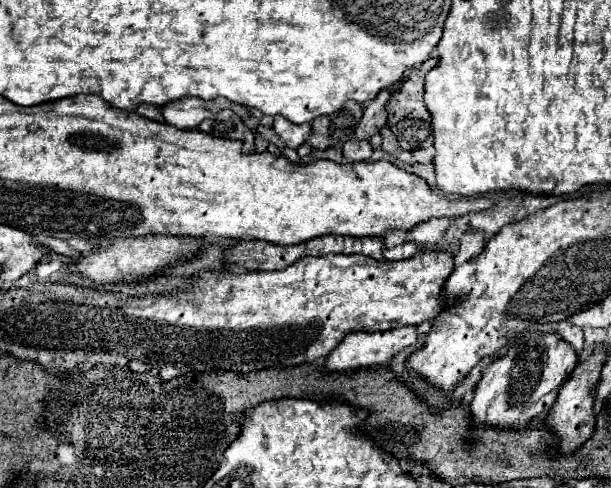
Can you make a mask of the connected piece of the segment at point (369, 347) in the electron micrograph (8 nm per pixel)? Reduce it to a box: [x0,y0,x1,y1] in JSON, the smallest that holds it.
[326,326,416,372]

